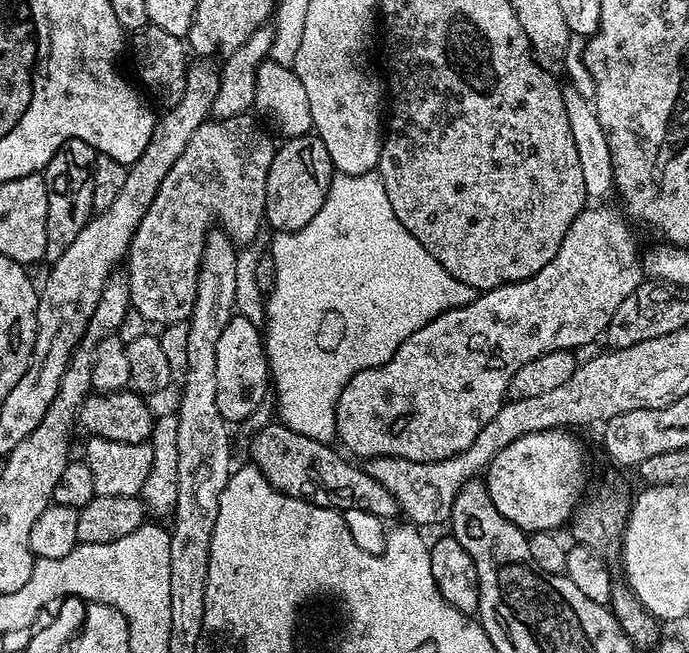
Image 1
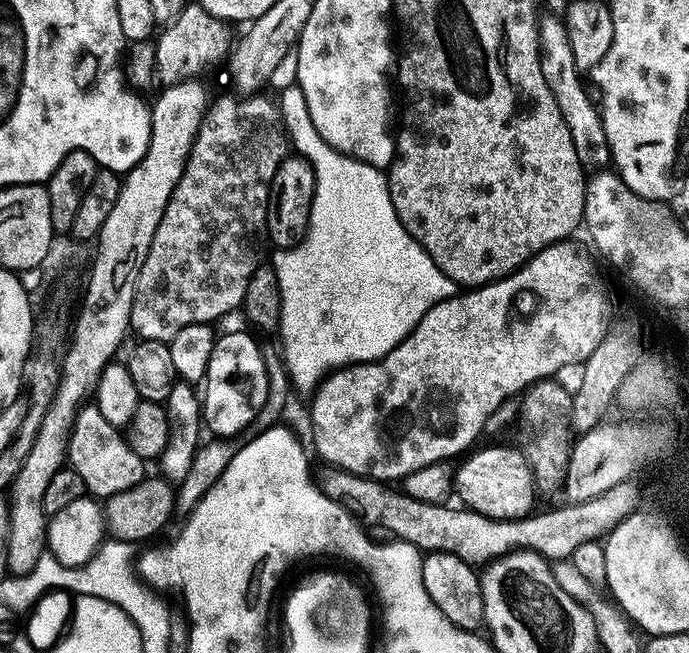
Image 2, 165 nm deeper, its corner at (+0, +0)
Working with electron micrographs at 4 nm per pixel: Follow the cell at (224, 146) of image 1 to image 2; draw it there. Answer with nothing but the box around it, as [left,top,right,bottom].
[130,94,290,340]

